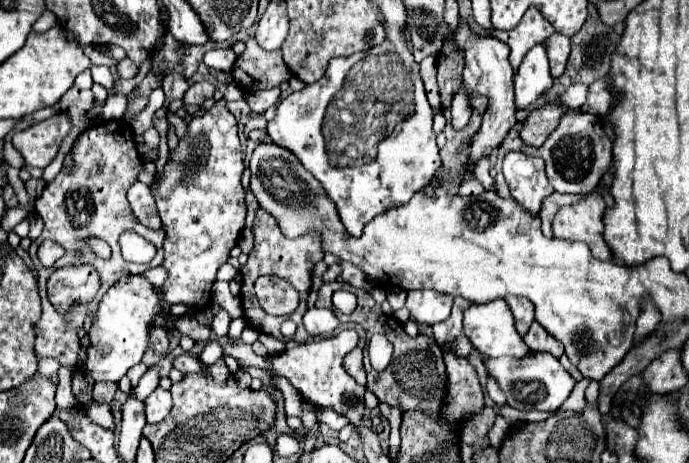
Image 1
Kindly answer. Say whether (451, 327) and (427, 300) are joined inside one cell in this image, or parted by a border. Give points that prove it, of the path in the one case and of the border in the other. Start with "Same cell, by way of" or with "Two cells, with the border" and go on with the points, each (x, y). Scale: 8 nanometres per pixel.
Two cells, with the border (433, 326), (435, 326), (437, 323), (440, 323), (441, 321), (445, 321), (445, 319), (449, 317), (452, 311), (454, 298)

